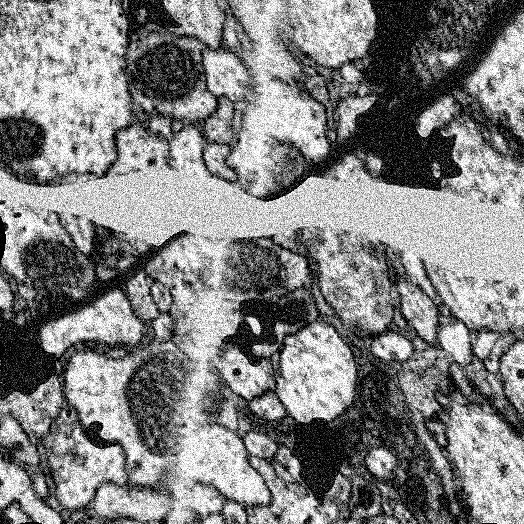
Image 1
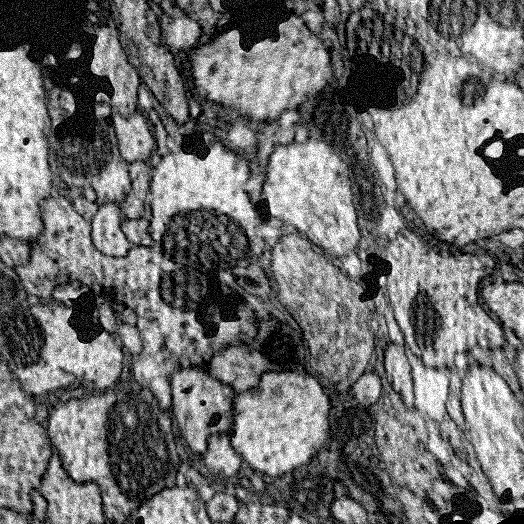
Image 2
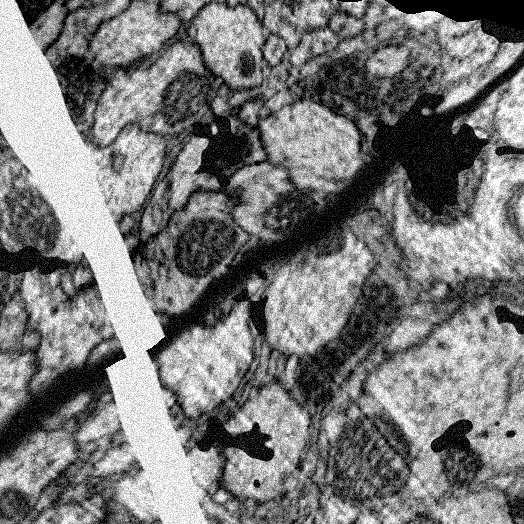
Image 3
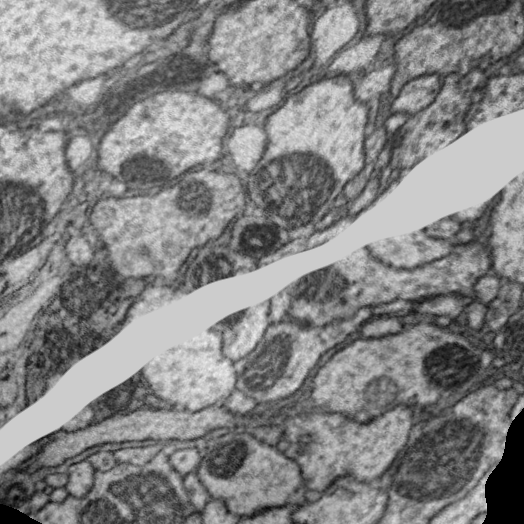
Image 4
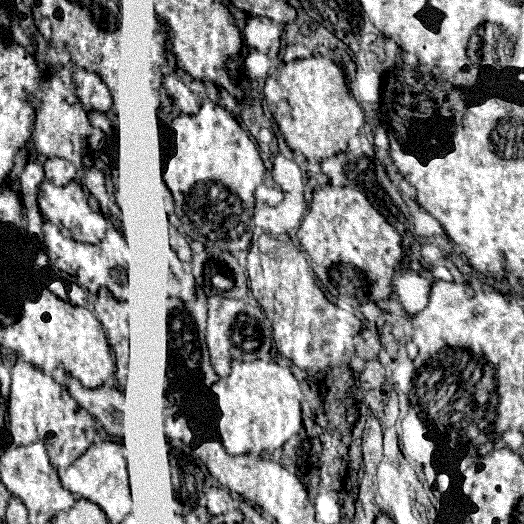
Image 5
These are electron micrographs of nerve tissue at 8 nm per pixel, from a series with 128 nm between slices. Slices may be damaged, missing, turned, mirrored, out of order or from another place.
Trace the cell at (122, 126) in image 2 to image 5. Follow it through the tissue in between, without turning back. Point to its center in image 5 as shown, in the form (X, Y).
(91, 91)

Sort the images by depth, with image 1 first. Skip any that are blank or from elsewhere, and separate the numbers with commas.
1, 2, 3, 4, 5

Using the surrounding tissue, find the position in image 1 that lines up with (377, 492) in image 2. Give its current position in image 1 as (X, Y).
(409, 436)

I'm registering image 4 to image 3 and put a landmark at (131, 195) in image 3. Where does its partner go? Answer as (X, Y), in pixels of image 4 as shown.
(364, 360)

